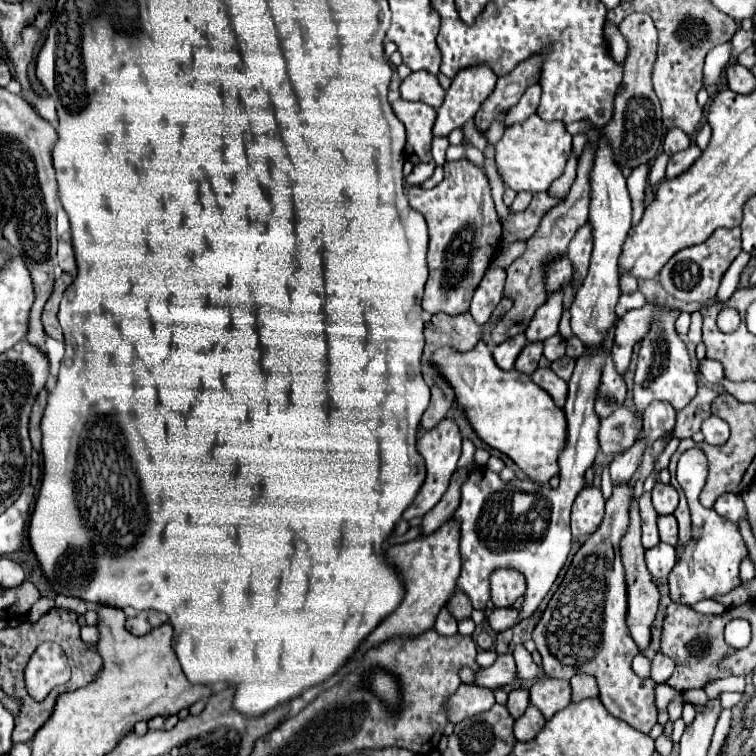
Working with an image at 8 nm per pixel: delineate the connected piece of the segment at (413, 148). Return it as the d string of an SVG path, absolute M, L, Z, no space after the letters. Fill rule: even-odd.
M397 98L393 104L393 112L407 128L407 146L405 156L413 164L431 162L431 128L435 122L435 108L423 102L407 102Z

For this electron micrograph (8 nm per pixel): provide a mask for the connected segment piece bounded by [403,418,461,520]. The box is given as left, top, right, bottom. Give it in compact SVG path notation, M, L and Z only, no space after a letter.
M445 418L441 420L435 428L431 430L425 430L417 442L417 448L421 450L421 456L425 458L425 466L427 466L427 478L425 478L425 484L421 486L415 502L405 510L403 518L405 520L413 520L417 516L425 516L439 500L441 496L445 494L447 486L449 486L449 480L453 476L453 472L457 470L457 462L459 462L459 456L461 456L461 432L459 432L459 426L453 418Z

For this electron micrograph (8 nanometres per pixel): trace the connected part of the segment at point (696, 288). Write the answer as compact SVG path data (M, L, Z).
M737 226L719 228L703 244L683 248L677 254L673 254L673 258L661 268L659 282L671 296L679 300L707 304L711 302L711 298L715 298L725 270L731 266L731 262L737 258L739 252L741 252L741 228Z

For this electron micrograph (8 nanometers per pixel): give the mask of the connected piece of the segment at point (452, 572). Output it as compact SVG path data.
M451 518L441 528L437 528L433 534L419 536L405 544L395 544L385 552L387 560L391 564L395 564L403 574L405 598L403 598L401 606L393 614L389 614L371 632L371 636L367 636L367 640L361 646L363 652L371 646L377 646L379 642L385 642L391 636L401 636L401 634L413 636L413 634L421 634L421 632L433 628L439 610L447 604L447 600L451 598L451 594L457 588L457 578L461 574L459 542L461 542L461 528L459 528L459 522Z

